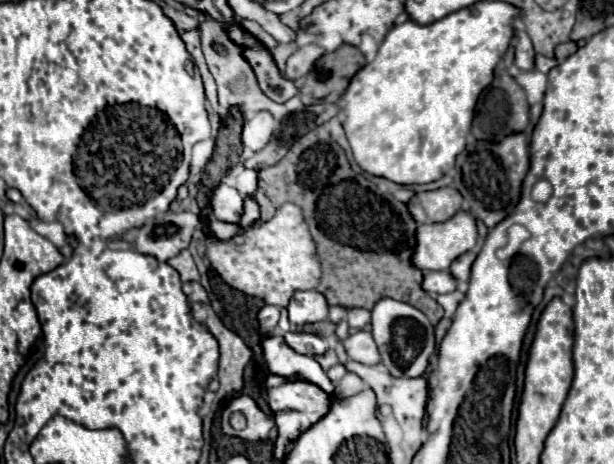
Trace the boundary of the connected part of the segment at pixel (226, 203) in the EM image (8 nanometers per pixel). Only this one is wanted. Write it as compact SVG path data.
M220 184L212 192L212 214L228 224L238 224L244 212L244 200L236 188Z

